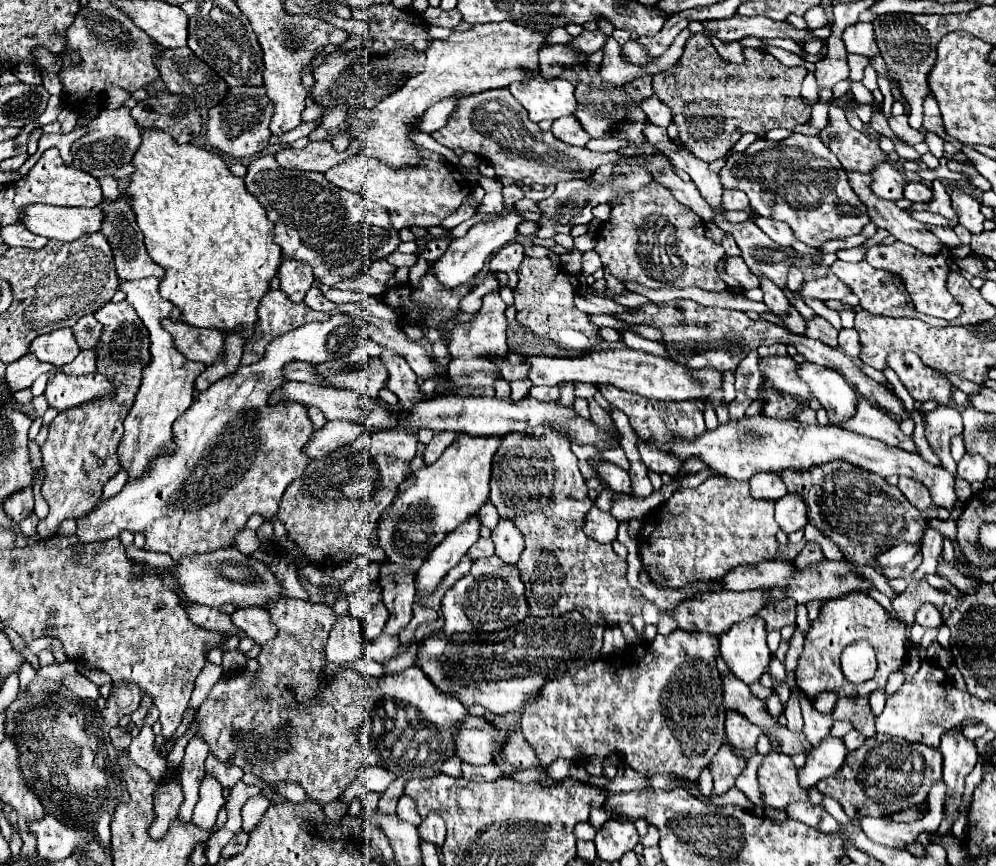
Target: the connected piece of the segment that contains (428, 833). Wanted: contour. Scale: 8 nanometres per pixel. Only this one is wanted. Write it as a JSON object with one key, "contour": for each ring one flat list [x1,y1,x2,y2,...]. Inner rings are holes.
{"contour":[[429,813,429,817,419,825,419,835,423,841,431,841,441,847,445,841,445,821,437,813]]}

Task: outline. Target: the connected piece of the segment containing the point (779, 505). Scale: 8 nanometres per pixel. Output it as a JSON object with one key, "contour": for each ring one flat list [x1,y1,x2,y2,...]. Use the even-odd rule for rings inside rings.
{"contour":[[787,493,779,501,775,501,775,521,787,535,803,529,807,523,807,505,803,497,797,493]]}

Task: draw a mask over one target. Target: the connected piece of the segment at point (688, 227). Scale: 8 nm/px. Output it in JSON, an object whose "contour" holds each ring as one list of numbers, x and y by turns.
{"contour":[[649,183,645,189,635,191,635,193,627,193,621,201,611,203,613,211,609,221,605,221,599,227,599,235,597,235,597,251,601,255,601,263,605,269,609,269,609,273,621,281,621,283,637,283,637,285,645,285,649,289,663,289,663,287,699,287,705,291,713,291,713,293,743,293,741,289,733,289,727,283,723,283,715,271,715,263,719,261,719,257,723,257,723,247,719,243,709,241,703,235,705,223,699,221,699,217,687,209,685,205,681,205,667,187,659,185,659,183]]}

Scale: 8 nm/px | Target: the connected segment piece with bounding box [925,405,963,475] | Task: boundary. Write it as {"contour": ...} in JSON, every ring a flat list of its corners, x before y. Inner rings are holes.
{"contour":[[937,407,935,411,927,413,927,425,925,425,925,437,933,449,933,453,939,457,941,467,947,469,951,475,955,475,955,463,949,463,949,439,963,433,963,421,961,411,955,407]]}

